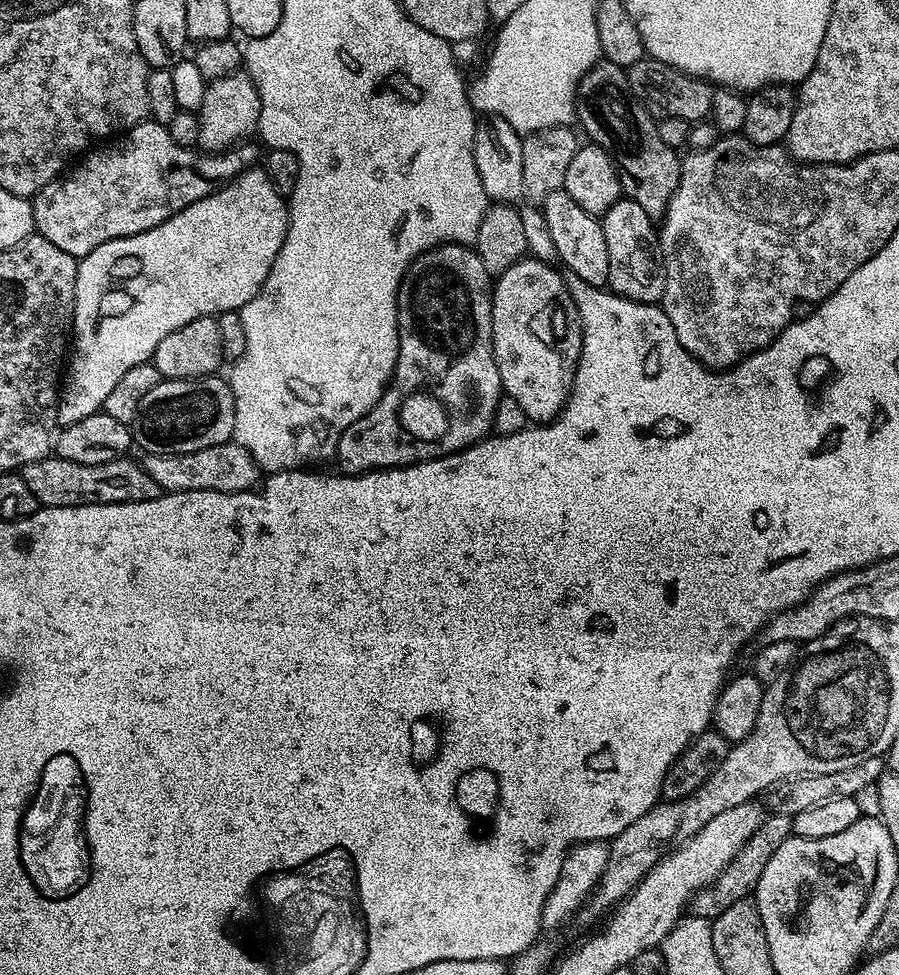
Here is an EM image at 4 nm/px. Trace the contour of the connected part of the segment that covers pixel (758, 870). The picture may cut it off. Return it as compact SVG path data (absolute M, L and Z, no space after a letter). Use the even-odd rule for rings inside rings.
M780 812L777 816L765 815L764 821L760 823L760 828L749 838L746 846L742 846L742 850L738 850L738 854L729 862L727 868L718 874L716 881L706 885L702 890L698 890L693 896L690 905L691 915L714 918L718 914L722 914L722 910L726 910L734 902L749 899L756 891L758 878L762 878L762 870L766 870L766 862L770 862L770 858L774 858L774 850L778 850L778 846L782 846L782 842L786 842L791 835L793 835L792 816L789 813Z

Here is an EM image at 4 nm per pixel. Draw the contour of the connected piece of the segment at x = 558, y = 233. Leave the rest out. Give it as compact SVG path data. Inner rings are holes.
M563 188L554 190L554 194L546 194L542 211L559 263L567 271L578 274L582 282L590 282L590 286L595 288L604 288L610 274L610 250L606 250L606 234L602 234L600 220L582 210L582 206L578 206L578 202L574 202L574 198L570 198Z

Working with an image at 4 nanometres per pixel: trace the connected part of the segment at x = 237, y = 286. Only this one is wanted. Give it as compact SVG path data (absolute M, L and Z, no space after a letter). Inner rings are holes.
M253 166L235 180L229 180L227 184L217 187L216 191L211 192L206 198L186 206L178 214L174 214L166 222L146 230L142 234L134 234L126 238L118 238L98 246L98 250L90 250L90 254L79 257L76 265L76 305L72 315L72 331L74 343L70 348L70 359L66 364L66 375L62 380L60 389L60 404L56 407L56 423L60 428L68 428L71 424L82 422L82 418L90 418L90 414L103 409L106 398L110 395L110 390L114 390L114 385L126 375L126 373L139 364L147 364L151 361L154 350L166 334L174 334L174 330L182 330L186 322L194 322L194 318L203 316L216 316L222 312L235 312L250 298L258 294L258 290L266 282L270 274L270 266L274 266L274 258L278 258L278 250L282 250L282 242L286 238L288 229L288 205L285 197L281 196L279 190L270 182L267 172L263 167Z

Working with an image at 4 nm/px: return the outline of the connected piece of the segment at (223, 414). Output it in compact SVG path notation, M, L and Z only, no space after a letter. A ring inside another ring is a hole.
M213 374L198 380L161 379L160 384L142 398L142 406L138 406L138 414L131 422L135 447L140 447L141 453L149 456L177 456L229 443L234 430L234 394L231 383L220 378Z

